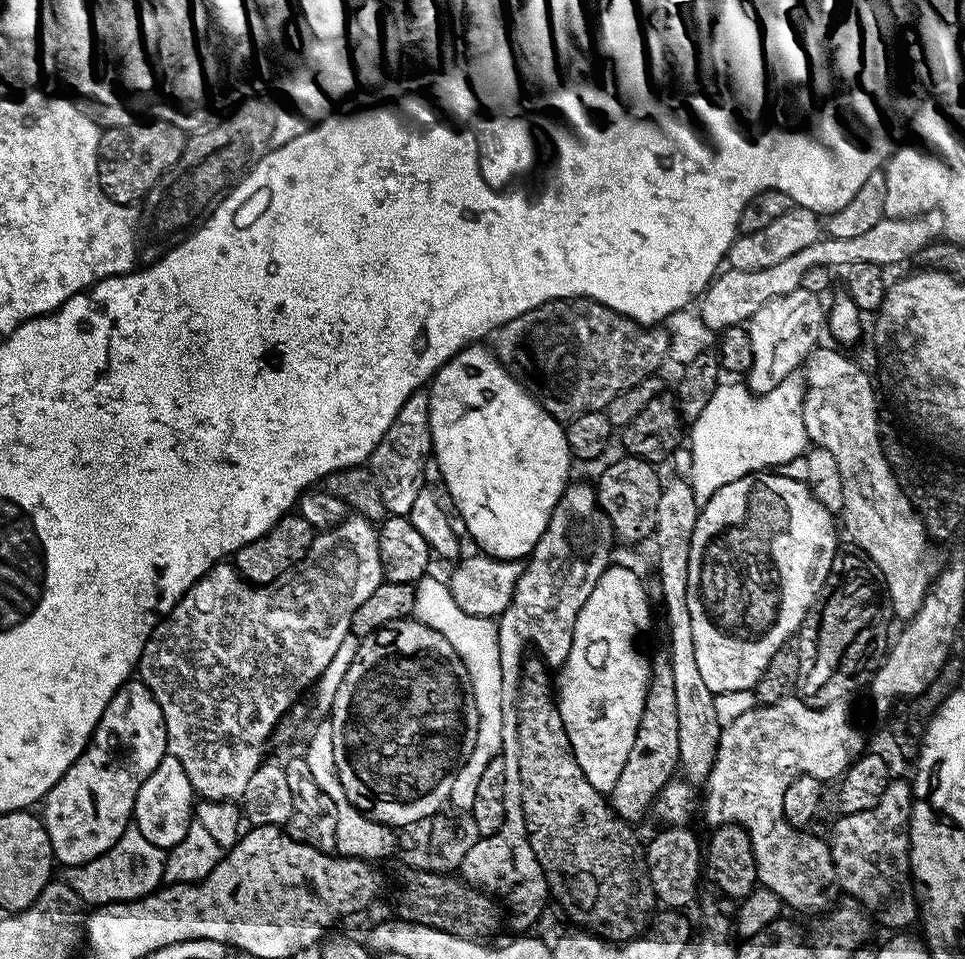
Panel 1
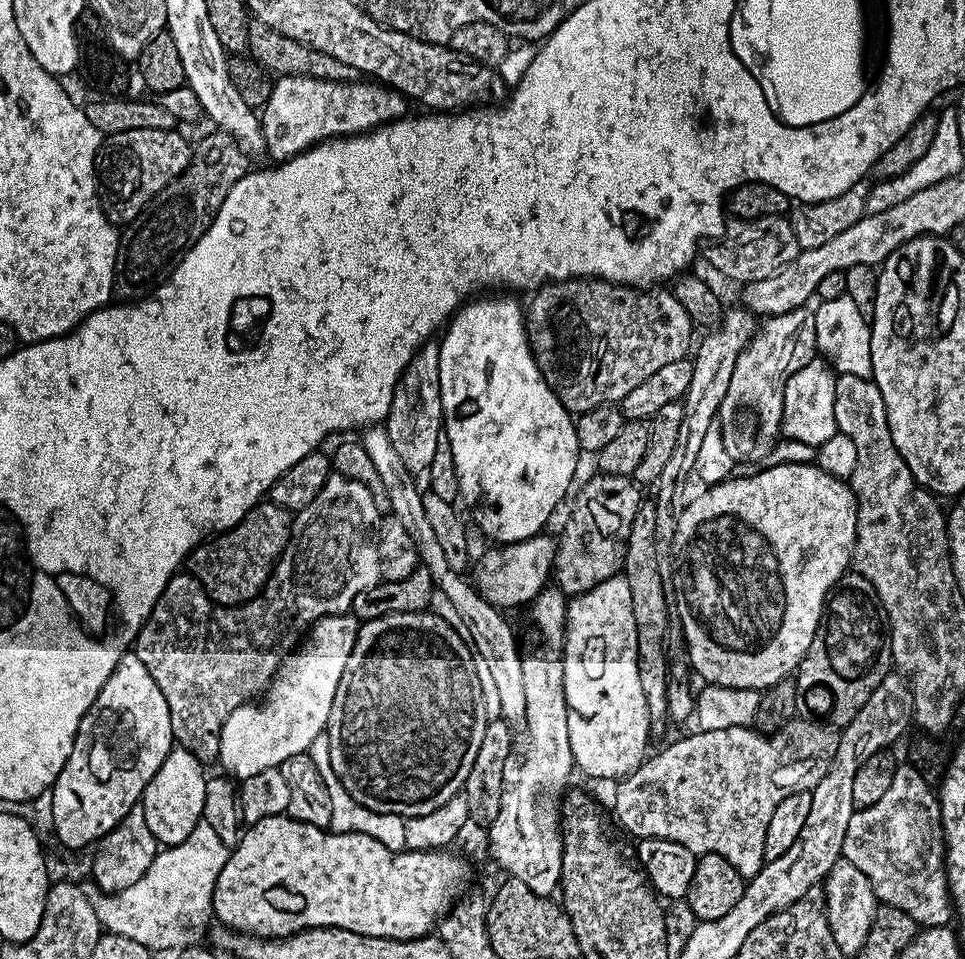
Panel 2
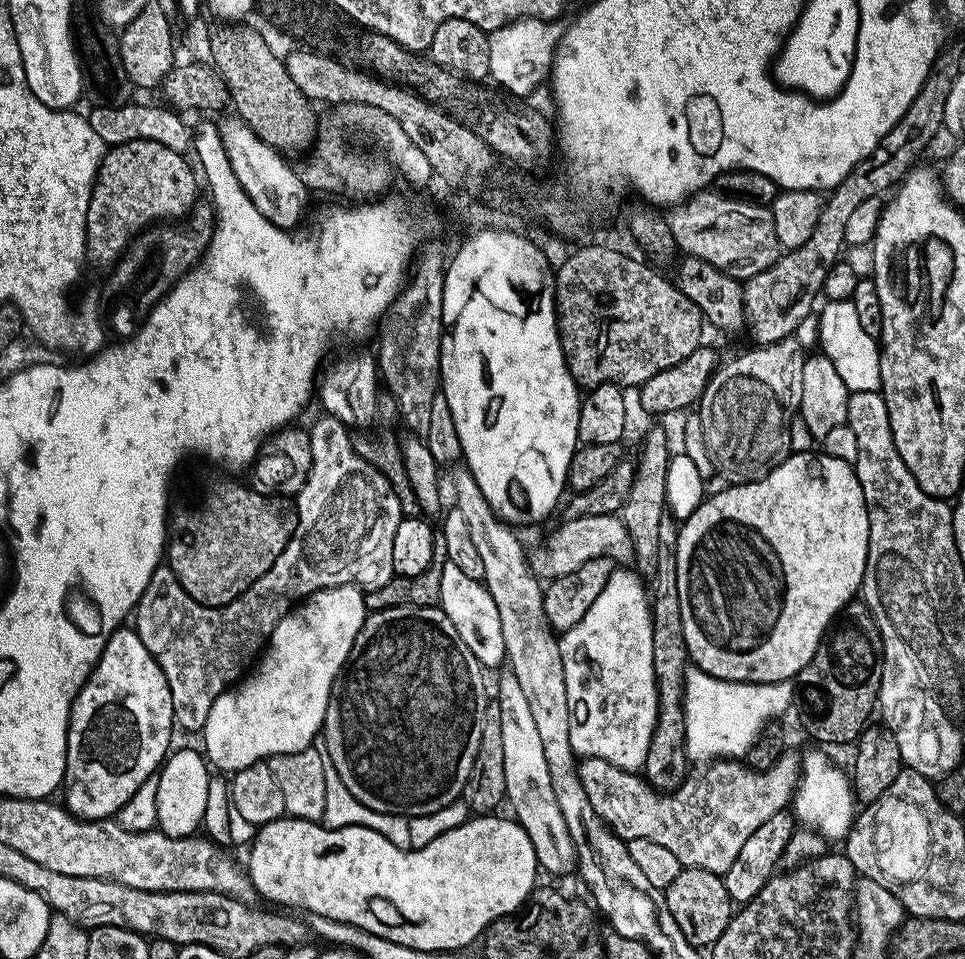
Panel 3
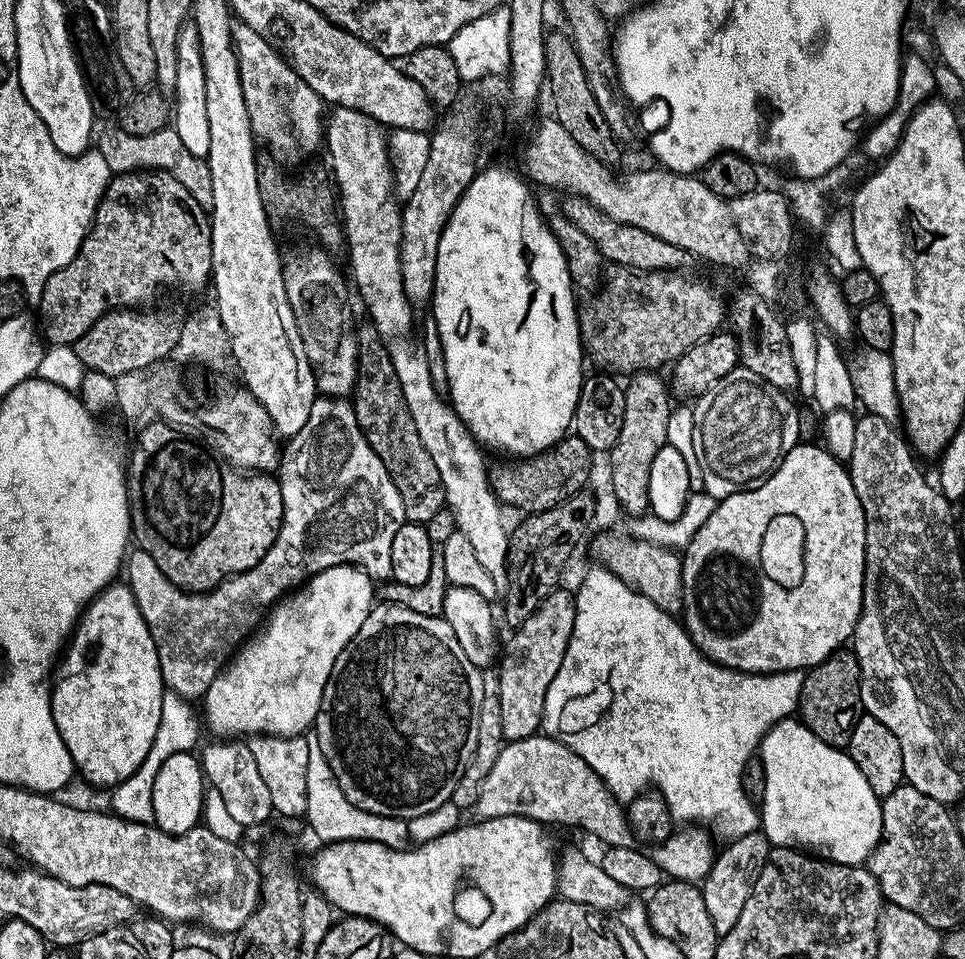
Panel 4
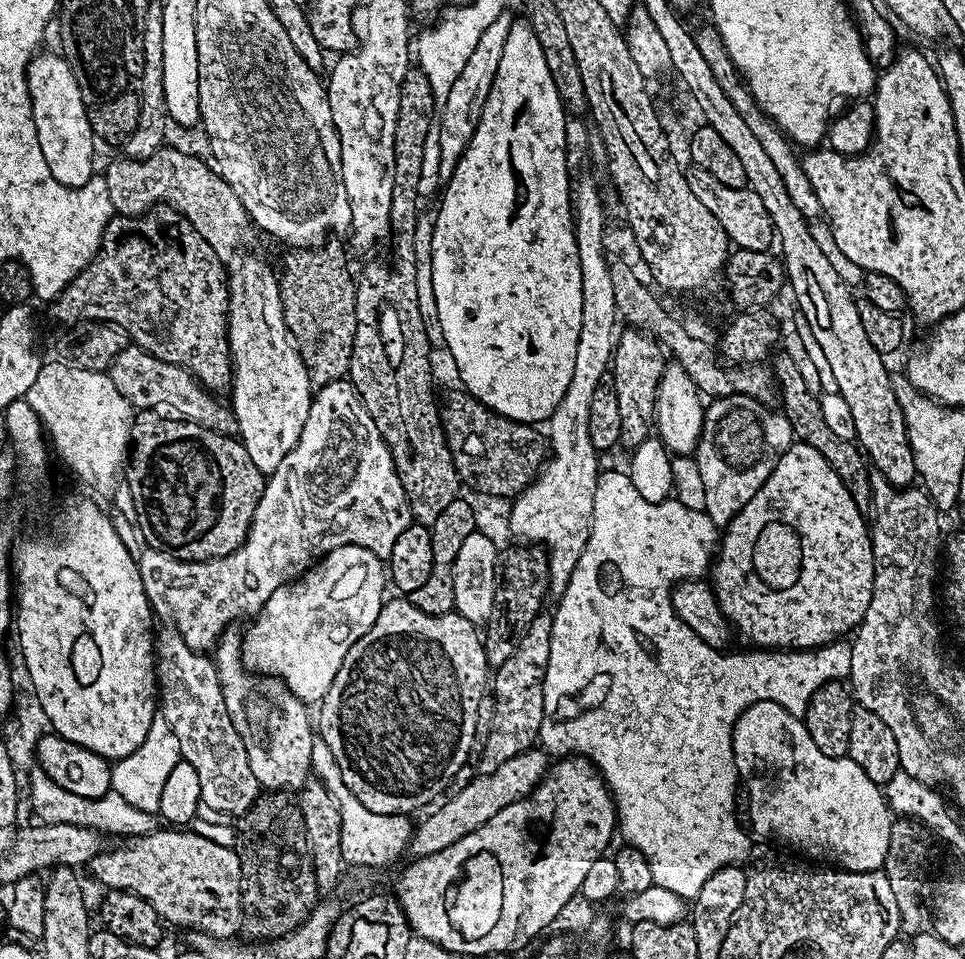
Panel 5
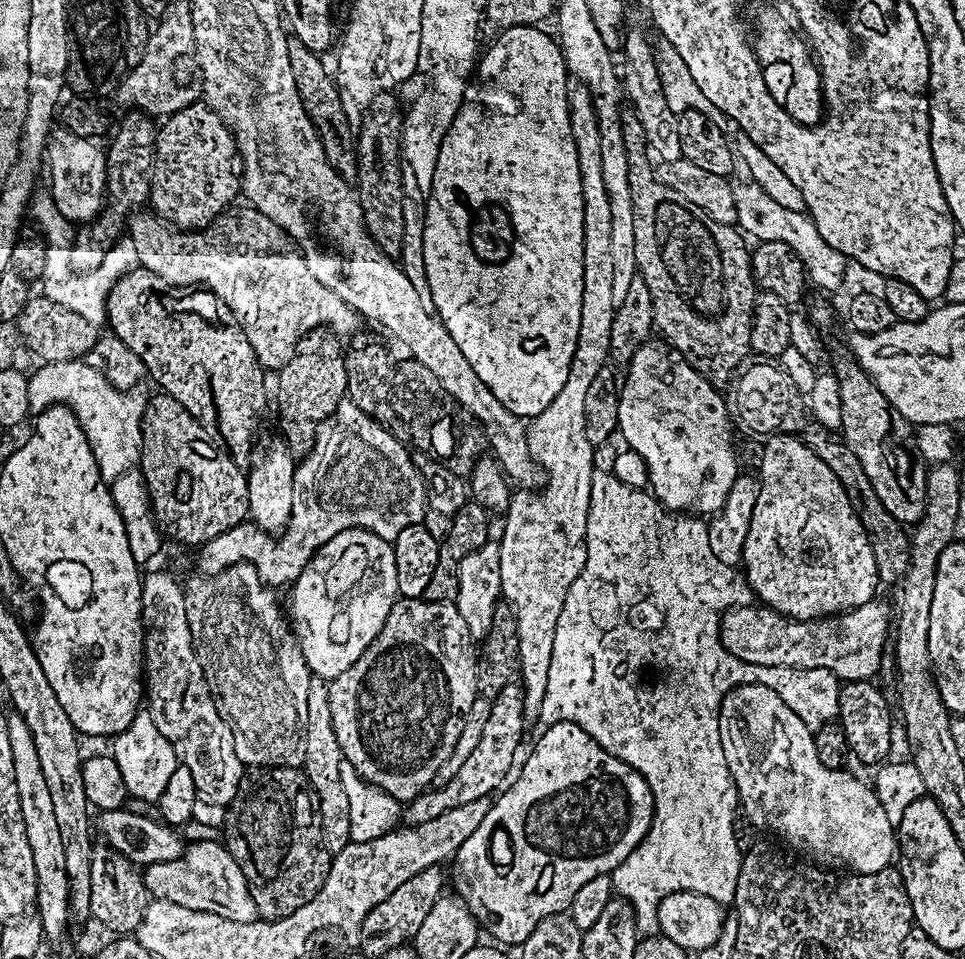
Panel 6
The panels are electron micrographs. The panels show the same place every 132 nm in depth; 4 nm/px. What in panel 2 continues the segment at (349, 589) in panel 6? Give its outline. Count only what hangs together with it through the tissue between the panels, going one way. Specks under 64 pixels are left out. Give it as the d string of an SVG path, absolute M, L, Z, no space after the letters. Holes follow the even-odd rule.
M351 614L324 616L321 620L317 620L307 633L308 641L297 652L289 651L281 659L280 669L273 676L263 697L264 704L252 702L243 704L241 708L230 714L230 718L226 718L220 731L218 764L225 768L221 769L229 777L243 782L254 774L262 774L262 770L279 768L282 762L286 762L286 758L294 758L294 754L307 752L314 738L318 738L318 734L328 727L330 706L334 706L334 694L338 690L342 670L346 670L346 658L350 658L350 650L354 650L357 631L358 621Z

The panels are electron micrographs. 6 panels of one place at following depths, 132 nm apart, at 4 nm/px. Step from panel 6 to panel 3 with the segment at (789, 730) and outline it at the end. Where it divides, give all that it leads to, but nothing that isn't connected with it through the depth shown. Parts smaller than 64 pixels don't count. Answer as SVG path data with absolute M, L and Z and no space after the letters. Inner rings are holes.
M816 750L812 752L802 764L800 783L796 785L796 791L790 800L790 808L795 819L800 820L805 829L819 832L825 841L843 841L848 831L852 828L852 822L858 812L858 804L854 799L852 781L849 773L844 772L827 756L827 751Z

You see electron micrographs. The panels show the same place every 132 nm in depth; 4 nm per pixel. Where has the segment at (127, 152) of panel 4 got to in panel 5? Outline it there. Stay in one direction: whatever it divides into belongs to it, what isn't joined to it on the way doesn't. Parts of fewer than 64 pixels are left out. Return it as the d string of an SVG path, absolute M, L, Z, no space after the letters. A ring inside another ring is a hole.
M171 146L159 148L147 160L129 160L125 156L119 159L110 163L103 173L117 215L141 216L153 206L170 205L205 238L221 263L231 263L250 221L241 200L217 170L200 157Z

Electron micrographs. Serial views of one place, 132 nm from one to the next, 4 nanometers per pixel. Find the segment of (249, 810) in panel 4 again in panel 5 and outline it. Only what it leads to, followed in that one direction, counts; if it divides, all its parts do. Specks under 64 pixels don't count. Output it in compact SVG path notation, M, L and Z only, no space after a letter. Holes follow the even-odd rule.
M171 626L157 631L154 636L156 654L156 682L158 685L158 708L164 721L174 730L174 738L178 738L180 755L198 773L200 787L200 803L205 809L213 808L216 812L225 812L228 816L239 818L257 800L261 794L258 778L254 778L254 770L250 770L250 758L246 758L246 746L242 746L242 738L238 730L234 730L234 722L230 714L226 714L224 689L220 686L218 670L215 663L205 653L195 652Z

